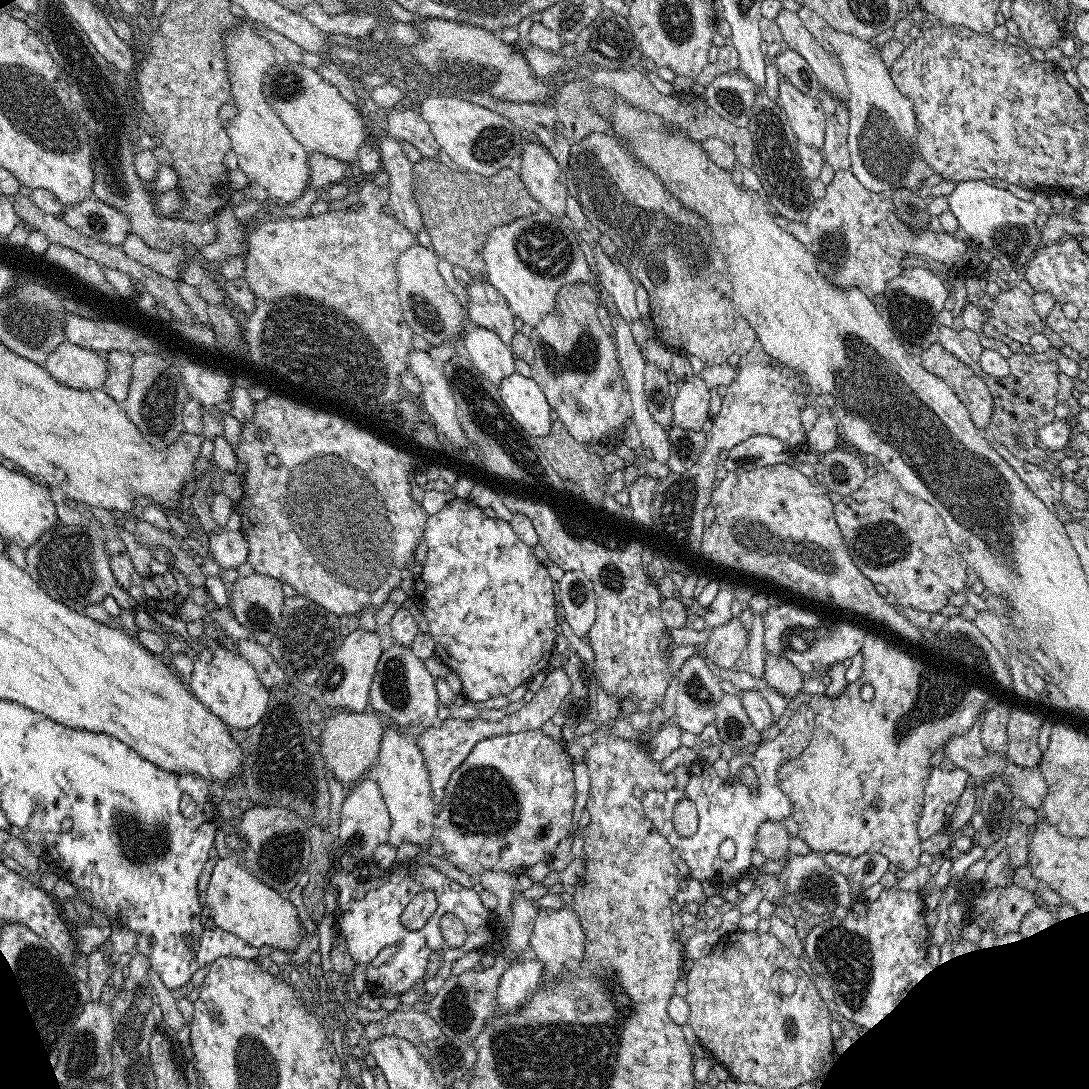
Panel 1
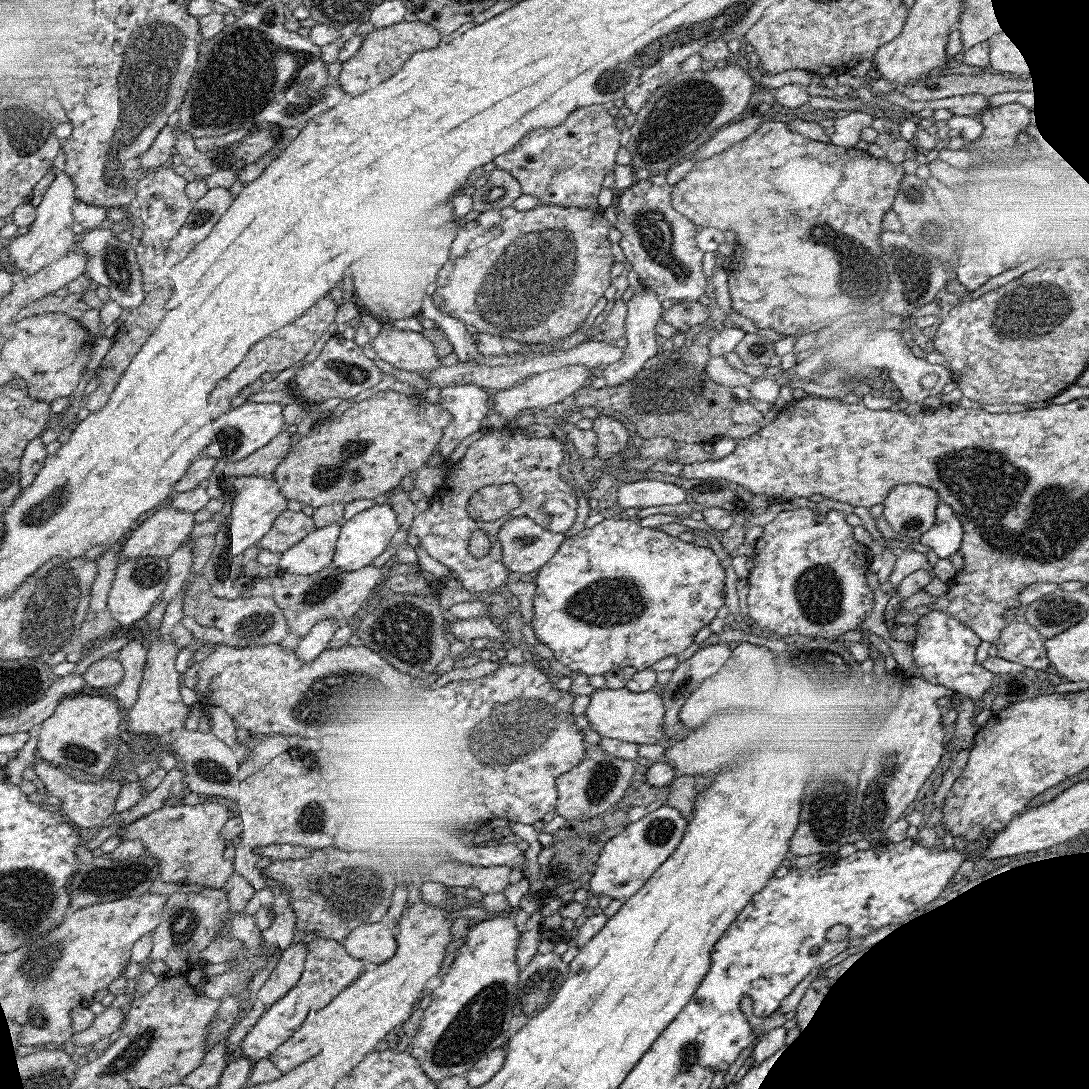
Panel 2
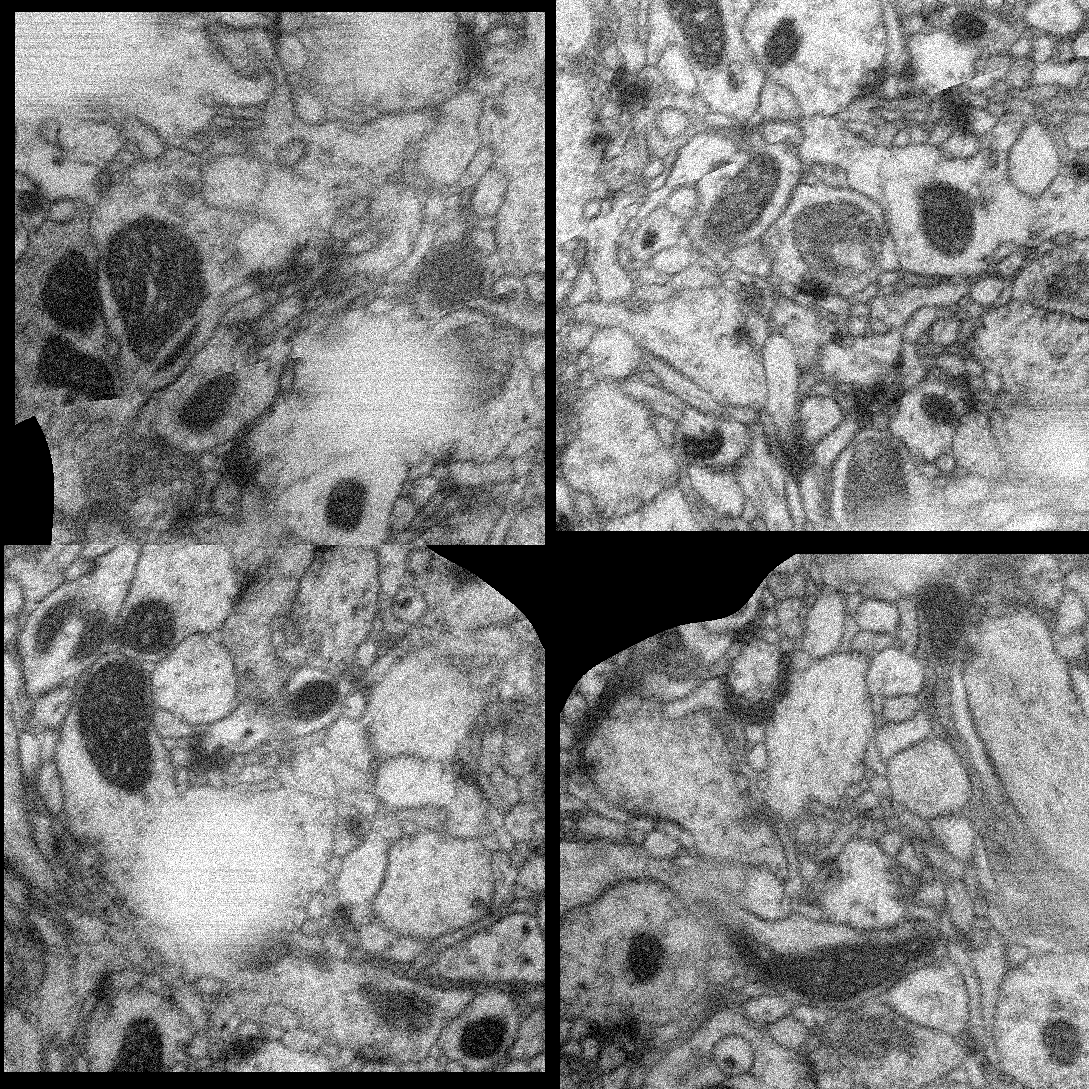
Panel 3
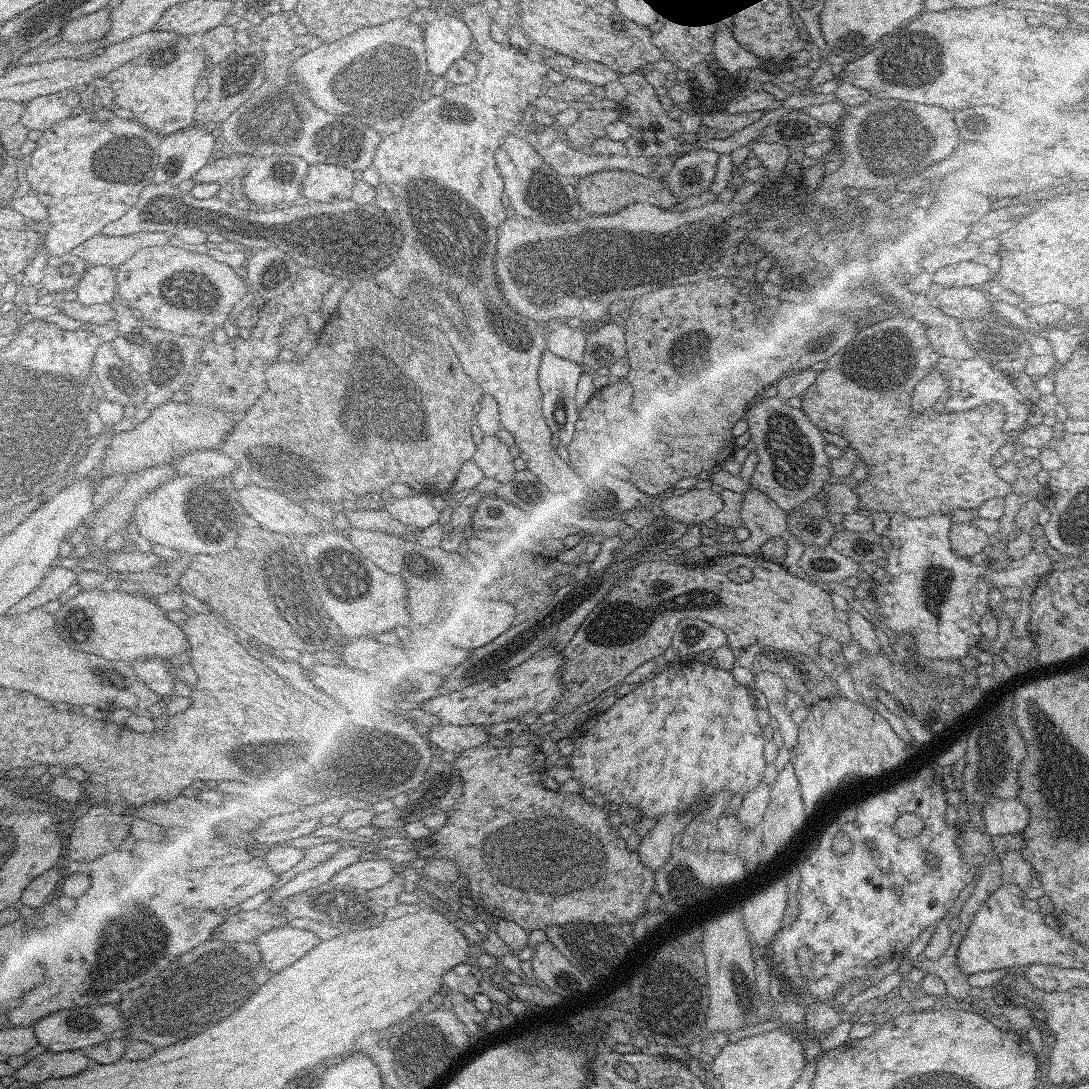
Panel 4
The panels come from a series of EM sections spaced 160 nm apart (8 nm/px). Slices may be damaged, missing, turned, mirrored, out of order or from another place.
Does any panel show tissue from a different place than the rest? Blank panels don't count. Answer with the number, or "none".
3

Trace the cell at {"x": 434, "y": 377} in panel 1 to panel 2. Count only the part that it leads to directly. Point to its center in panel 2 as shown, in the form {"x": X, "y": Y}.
{"x": 312, "y": 645}

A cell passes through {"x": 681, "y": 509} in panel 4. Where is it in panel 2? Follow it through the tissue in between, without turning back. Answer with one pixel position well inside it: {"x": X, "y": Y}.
{"x": 535, "y": 392}

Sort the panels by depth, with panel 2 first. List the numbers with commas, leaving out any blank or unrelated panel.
2, 1, 4

